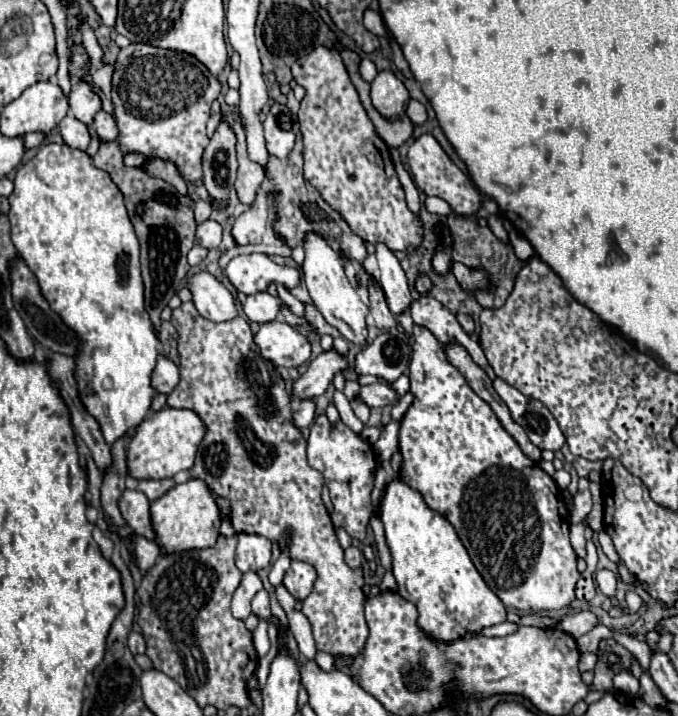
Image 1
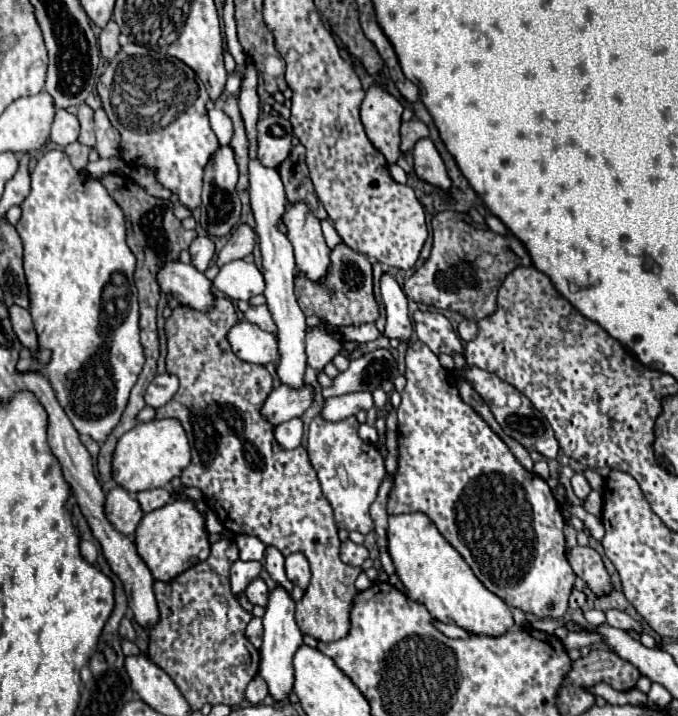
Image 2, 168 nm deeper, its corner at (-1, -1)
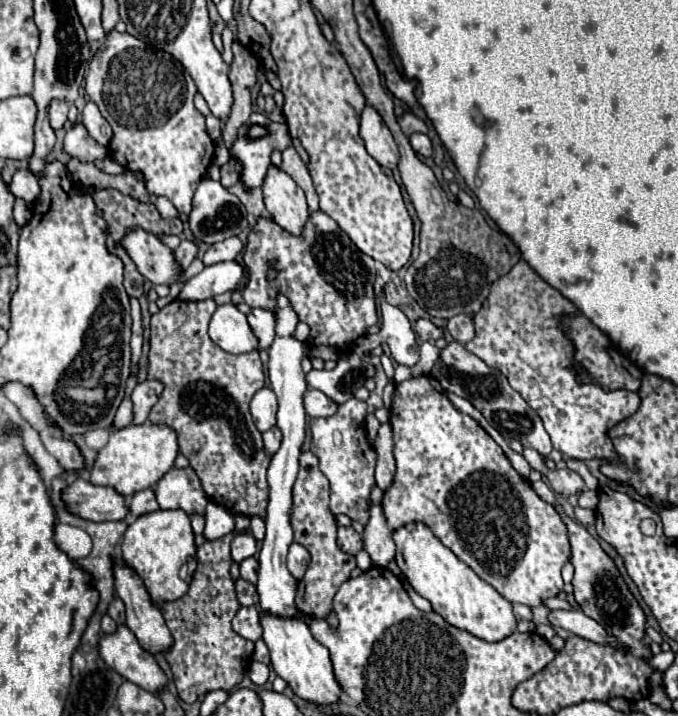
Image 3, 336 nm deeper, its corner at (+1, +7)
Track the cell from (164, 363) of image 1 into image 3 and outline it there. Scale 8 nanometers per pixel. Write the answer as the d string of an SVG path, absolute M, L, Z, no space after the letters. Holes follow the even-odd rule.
M145 380L133 388L133 394L131 394L133 412L135 412L133 424L147 422L147 416L149 416L151 408L155 406L155 402L159 400L161 392L163 392L163 382L159 382L159 380Z

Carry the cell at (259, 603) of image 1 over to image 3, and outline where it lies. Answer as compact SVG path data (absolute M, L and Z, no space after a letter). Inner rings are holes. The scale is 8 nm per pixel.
M255 558L243 560L243 562L239 564L239 568L241 568L241 578L243 578L243 580L247 580L247 582L251 582L251 584L257 582L257 560L255 560Z

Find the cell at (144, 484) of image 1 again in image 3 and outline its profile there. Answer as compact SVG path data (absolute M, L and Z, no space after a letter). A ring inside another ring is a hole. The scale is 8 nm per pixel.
M147 488L147 490L135 492L129 508L131 508L131 514L133 514L133 516L141 516L141 514L159 510L159 504L157 504L157 500L155 500L155 490L153 490L153 488Z

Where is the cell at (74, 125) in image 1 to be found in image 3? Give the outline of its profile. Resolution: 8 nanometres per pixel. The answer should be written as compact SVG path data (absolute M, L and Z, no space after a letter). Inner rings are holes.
M53 100L51 108L49 108L49 118L51 118L51 128L59 130L63 128L63 124L67 122L67 112L69 112L69 104L61 102L61 100Z

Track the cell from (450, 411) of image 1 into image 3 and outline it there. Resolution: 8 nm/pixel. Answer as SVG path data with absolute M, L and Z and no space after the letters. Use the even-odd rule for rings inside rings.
M415 376L397 384L389 422L393 428L397 462L393 484L385 490L383 498L383 512L389 528L395 530L407 522L425 522L459 560L509 602L533 608L557 596L563 590L561 568L571 556L567 526L557 510L537 496L531 482L517 474L501 446L479 426L479 422L459 412L447 394L431 384L429 376Z

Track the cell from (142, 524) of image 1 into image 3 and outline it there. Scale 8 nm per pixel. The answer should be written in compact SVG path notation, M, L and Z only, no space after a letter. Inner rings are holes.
M77 478L63 492L63 500L73 514L93 522L119 522L125 520L129 514L125 496L121 496L115 488L95 486L83 478Z

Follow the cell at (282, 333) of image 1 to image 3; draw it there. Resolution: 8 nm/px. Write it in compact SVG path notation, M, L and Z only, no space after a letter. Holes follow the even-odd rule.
M235 304L217 306L209 324L209 336L229 354L245 354L259 348L259 340L253 334L247 316L239 312Z

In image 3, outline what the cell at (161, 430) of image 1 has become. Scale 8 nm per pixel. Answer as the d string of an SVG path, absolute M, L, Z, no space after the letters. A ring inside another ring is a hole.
M131 424L127 428L113 430L105 448L99 450L95 468L91 470L91 482L101 486L113 486L119 494L131 496L139 490L153 488L163 474L167 474L179 454L179 438L167 424Z

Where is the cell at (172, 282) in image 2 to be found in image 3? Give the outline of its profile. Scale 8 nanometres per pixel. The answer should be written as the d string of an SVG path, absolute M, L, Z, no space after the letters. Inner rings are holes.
M133 230L123 240L121 246L129 252L137 270L153 284L175 284L183 276L183 268L175 260L175 252L165 246L157 236L145 230Z

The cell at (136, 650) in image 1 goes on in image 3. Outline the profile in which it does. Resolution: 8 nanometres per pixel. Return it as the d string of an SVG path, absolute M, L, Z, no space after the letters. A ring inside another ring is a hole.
M115 598L111 604L109 604L109 612L107 612L117 624L125 624L125 606L119 598Z

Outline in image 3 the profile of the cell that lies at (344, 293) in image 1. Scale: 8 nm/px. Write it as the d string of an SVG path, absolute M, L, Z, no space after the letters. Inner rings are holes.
M271 166L263 182L263 196L265 208L271 212L273 222L293 236L303 236L309 220L309 206L295 180L283 170Z

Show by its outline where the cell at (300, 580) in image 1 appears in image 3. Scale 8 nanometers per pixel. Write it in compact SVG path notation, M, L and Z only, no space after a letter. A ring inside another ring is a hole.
M293 542L289 546L289 554L287 554L287 568L289 568L289 572L297 580L301 580L305 570L307 570L307 566L309 566L309 552L307 552L307 548L297 544L297 542Z

